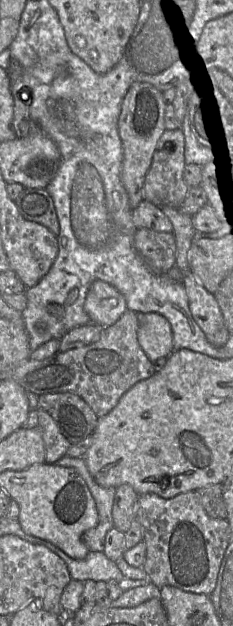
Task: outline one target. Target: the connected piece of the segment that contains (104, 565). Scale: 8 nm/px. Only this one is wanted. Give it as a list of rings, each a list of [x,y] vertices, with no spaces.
[[[44,541],[44,546],[56,553],[67,564],[71,579],[86,581],[115,580],[120,582],[124,575],[116,562],[108,559],[103,552],[90,551],[84,559],[74,559],[49,541]]]

